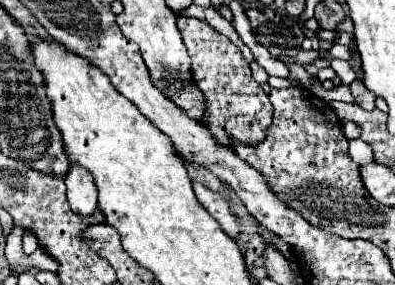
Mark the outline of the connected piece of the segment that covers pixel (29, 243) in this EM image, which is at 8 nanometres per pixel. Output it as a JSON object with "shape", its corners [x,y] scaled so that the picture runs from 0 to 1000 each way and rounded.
{"shape":[[[63,807],[58,828],[58,881],[63,891],[81,891],[89,877],[101,870],[96,839],[76,807]]]}

